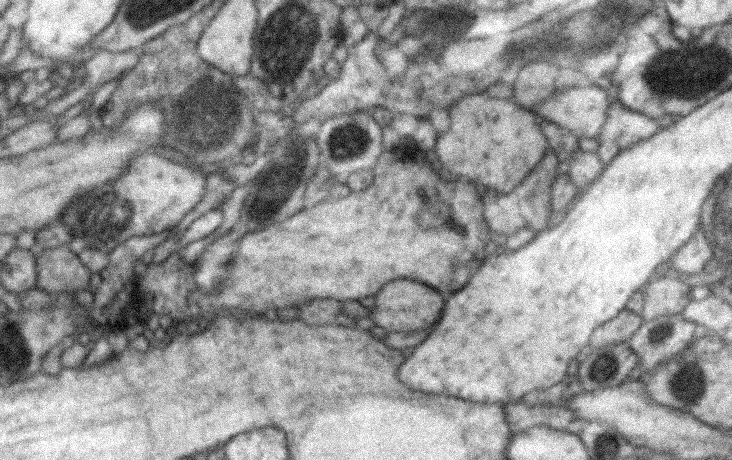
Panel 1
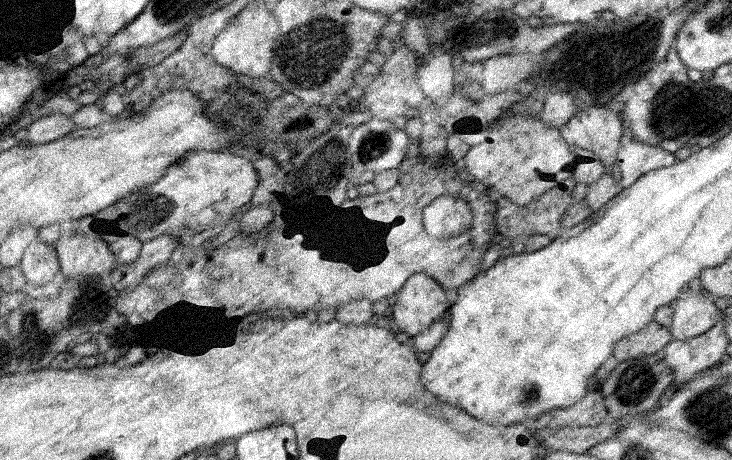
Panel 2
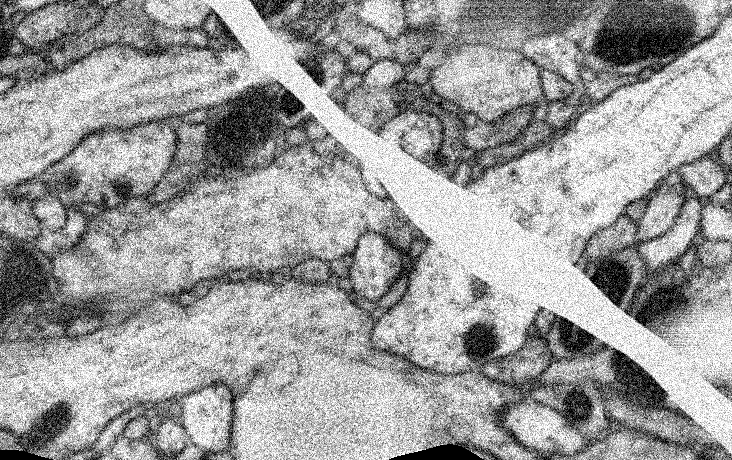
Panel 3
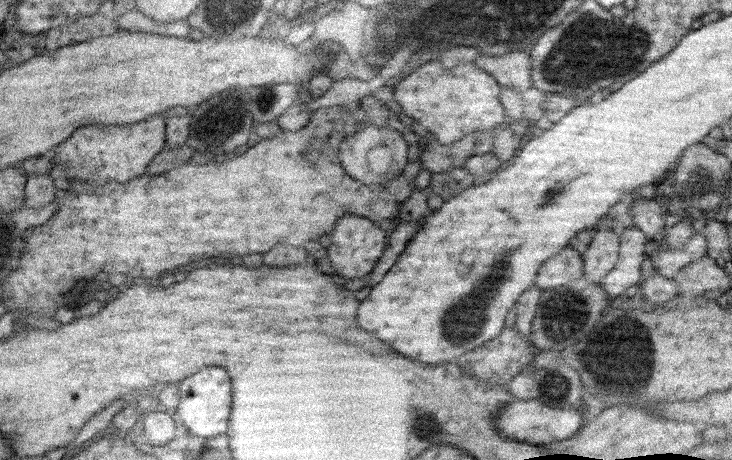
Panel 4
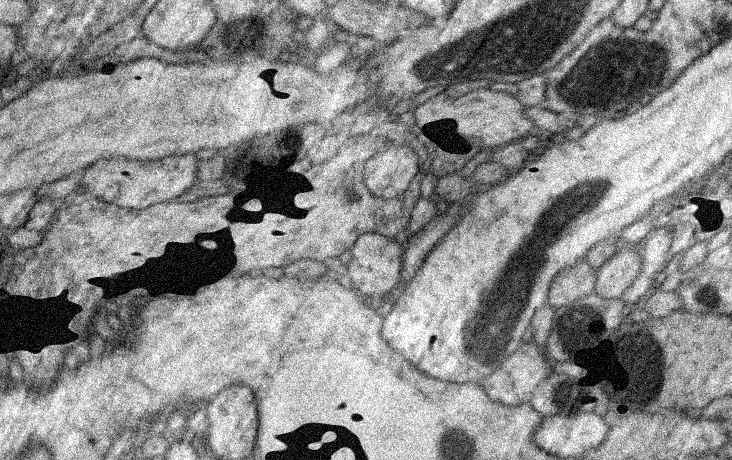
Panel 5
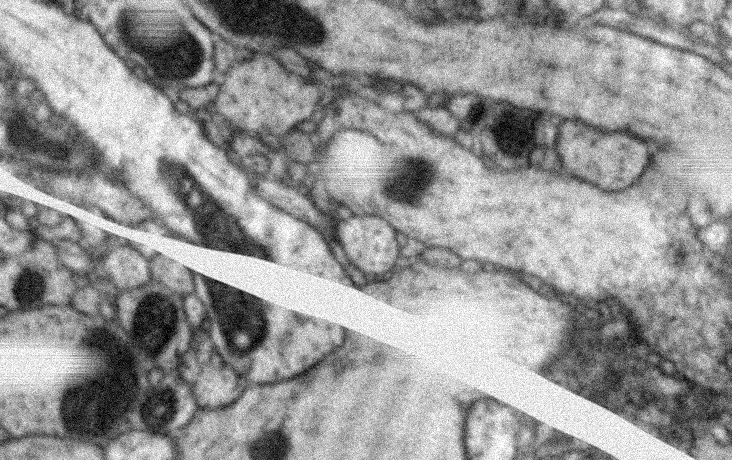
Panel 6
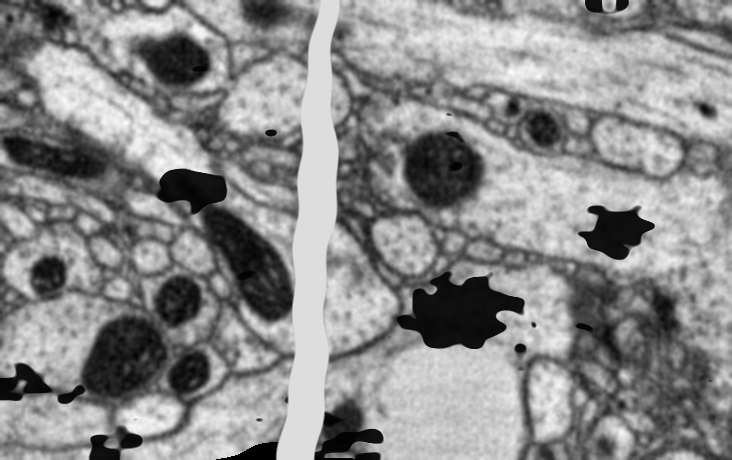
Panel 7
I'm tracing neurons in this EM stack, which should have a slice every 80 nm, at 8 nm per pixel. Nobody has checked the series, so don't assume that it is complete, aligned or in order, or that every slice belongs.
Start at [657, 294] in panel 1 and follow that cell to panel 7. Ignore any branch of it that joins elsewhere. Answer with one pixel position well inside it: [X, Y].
[148, 257]

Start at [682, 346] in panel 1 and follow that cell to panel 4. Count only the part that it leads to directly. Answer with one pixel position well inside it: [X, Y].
[628, 273]

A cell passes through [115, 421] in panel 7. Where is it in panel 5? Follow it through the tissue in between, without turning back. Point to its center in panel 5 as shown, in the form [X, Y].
[566, 437]

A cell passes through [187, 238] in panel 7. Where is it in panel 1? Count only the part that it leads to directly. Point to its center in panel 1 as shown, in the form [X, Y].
[619, 331]

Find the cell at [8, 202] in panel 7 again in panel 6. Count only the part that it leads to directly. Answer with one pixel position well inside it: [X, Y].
[1, 237]

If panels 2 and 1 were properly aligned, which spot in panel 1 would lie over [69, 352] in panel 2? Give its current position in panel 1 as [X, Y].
[52, 360]

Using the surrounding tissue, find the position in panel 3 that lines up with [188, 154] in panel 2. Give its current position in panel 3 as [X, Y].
[105, 119]

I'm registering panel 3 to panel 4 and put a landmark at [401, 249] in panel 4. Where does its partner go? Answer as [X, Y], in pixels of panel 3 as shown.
[416, 271]

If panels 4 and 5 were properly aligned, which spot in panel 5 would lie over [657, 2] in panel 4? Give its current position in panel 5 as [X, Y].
[682, 14]

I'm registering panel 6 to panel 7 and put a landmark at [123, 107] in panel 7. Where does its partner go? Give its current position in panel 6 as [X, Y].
[128, 93]

